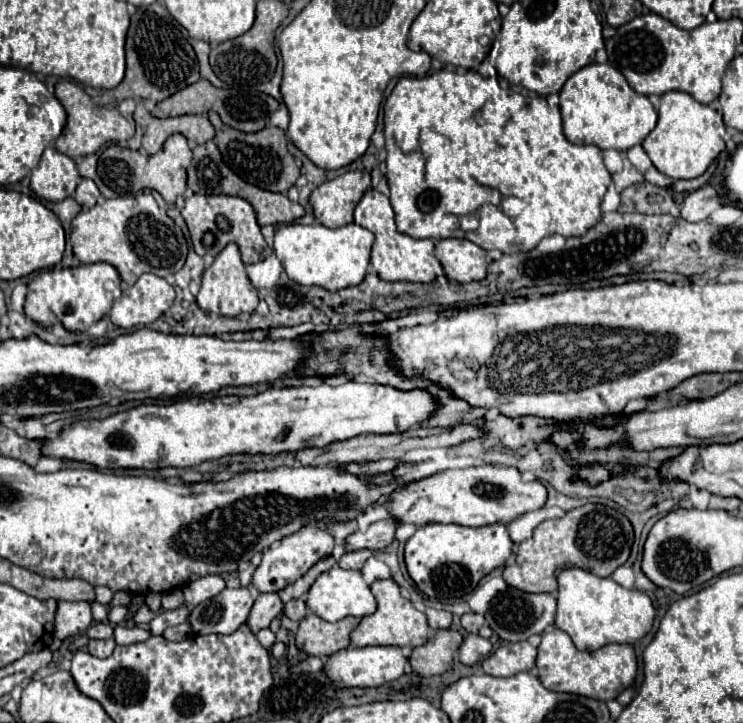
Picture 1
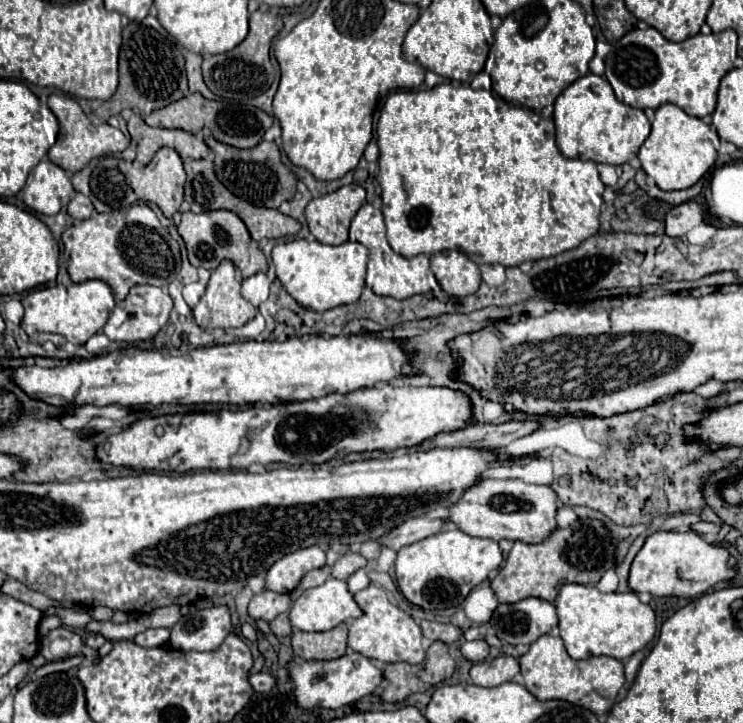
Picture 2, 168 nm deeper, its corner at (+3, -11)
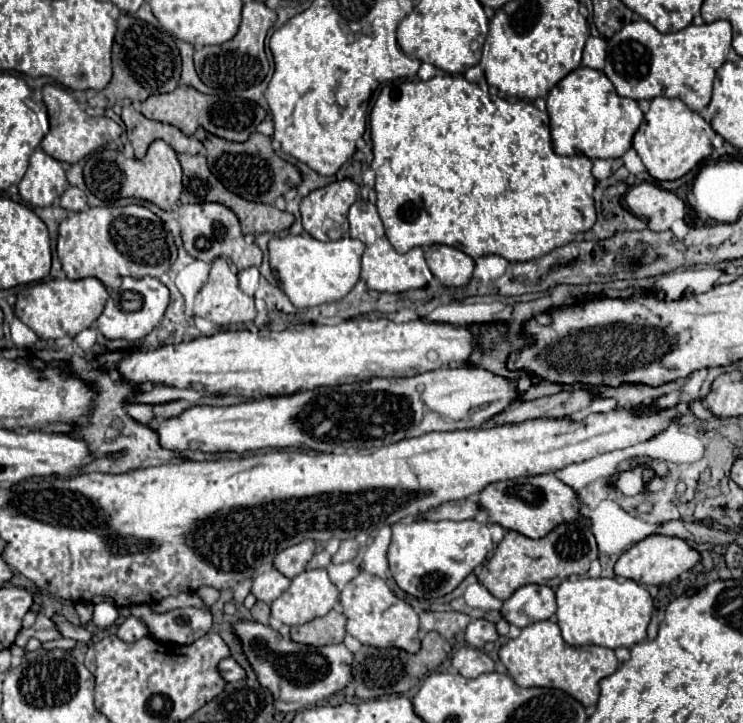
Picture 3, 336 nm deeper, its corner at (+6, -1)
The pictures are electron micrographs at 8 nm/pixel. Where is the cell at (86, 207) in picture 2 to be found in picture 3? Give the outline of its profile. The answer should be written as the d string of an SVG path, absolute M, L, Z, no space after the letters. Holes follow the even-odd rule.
M70 187L62 197L60 197L60 205L66 211L82 211L86 209L86 195L78 189L78 187Z

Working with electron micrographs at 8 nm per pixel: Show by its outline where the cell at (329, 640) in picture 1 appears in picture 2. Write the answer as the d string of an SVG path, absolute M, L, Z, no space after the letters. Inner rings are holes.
M341 623L331 631L307 633L295 631L291 645L297 657L305 661L329 661L345 655L347 651L347 625Z

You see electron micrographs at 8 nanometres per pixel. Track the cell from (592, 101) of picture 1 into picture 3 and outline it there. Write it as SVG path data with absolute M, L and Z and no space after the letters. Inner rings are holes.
M578 67L568 73L548 99L550 137L558 155L586 155L588 159L618 159L632 147L632 137L640 127L644 113L634 99L618 97L610 79L596 69Z

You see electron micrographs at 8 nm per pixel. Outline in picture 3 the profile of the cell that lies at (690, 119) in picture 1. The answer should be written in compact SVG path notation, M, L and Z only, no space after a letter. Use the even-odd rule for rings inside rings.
M656 97L650 101L650 111L644 115L644 123L634 135L634 149L638 151L646 171L658 179L678 179L712 153L712 127L694 111L690 111L680 99Z

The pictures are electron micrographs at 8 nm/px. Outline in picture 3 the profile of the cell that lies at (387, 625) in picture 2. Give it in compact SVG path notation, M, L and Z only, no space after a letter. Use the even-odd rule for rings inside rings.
M360 571L342 589L340 605L342 605L342 611L348 619L346 631L352 637L356 637L360 643L372 645L372 647L398 647L408 653L416 653L420 649L418 615L406 601L398 599L380 577Z

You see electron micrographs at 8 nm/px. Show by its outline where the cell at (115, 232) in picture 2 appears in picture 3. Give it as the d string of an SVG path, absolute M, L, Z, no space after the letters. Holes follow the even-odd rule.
M144 205L126 207L88 207L78 213L68 213L60 223L56 253L68 279L96 277L106 289L118 289L120 279L130 277L160 277L170 269L172 235Z

